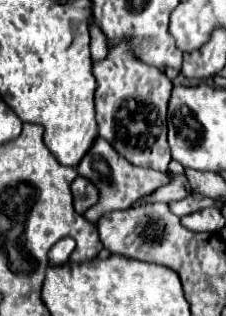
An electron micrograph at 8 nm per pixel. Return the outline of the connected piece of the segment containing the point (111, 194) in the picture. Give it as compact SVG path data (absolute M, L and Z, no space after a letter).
M96 137L96 141L92 143L90 151L82 157L80 165L78 165L78 173L86 179L108 179L108 185L100 187L100 201L90 207L84 217L92 223L96 223L100 219L100 215L108 213L108 211L116 211L116 209L124 209L130 207L136 199L140 199L142 195L148 195L152 191L156 191L158 187L162 187L164 183L168 183L168 173L158 173L154 169L144 169L144 167L136 167L132 163L128 163L122 155L118 155L114 151L114 147L102 139Z

